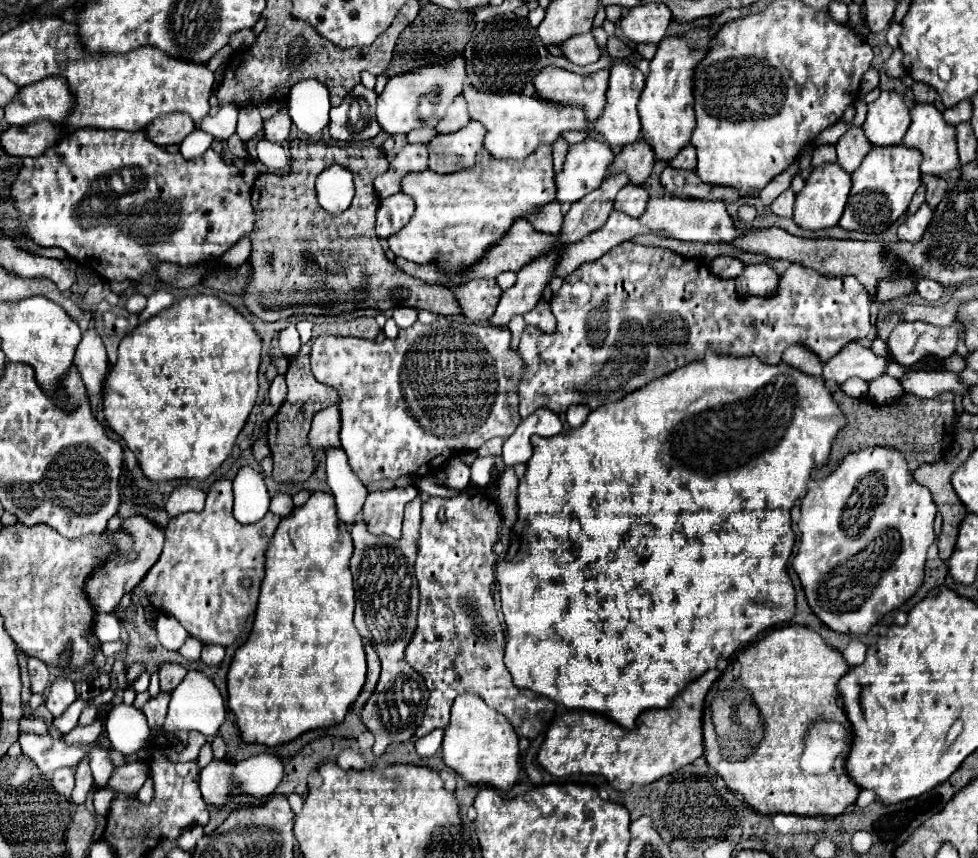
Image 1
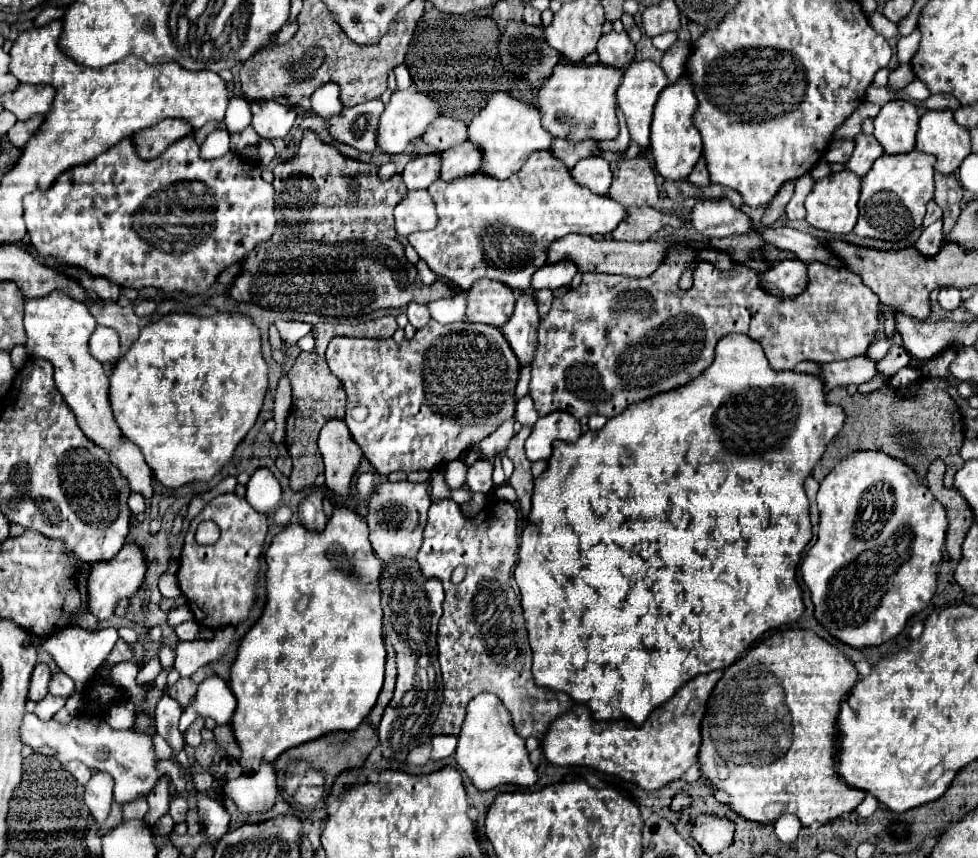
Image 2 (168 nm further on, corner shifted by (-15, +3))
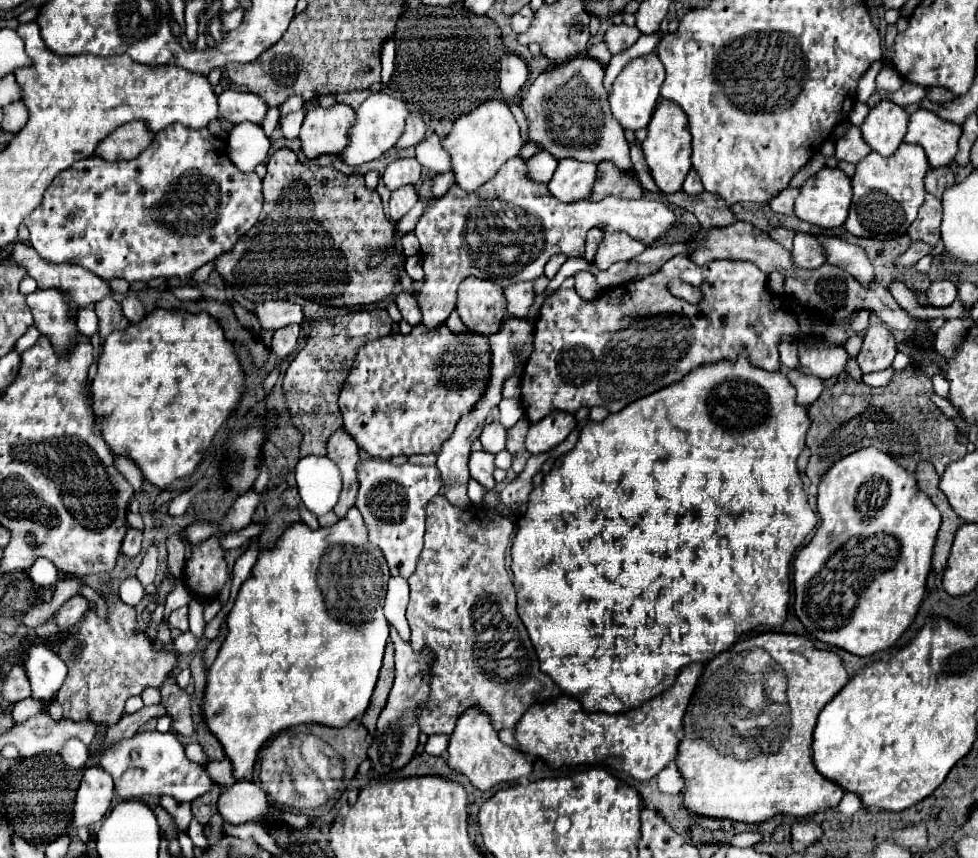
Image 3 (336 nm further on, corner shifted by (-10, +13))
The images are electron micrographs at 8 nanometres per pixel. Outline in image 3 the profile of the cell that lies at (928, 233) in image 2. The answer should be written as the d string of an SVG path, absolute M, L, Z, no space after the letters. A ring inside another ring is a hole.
M913 241L911 247L901 255L901 259L897 259L897 267L909 267L915 265L919 259L923 259L925 255L931 255L933 245L925 243L925 241Z

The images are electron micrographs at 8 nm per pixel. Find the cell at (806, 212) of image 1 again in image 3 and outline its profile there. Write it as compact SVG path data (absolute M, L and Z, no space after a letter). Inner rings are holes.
M823 167L817 175L809 177L801 187L801 193L795 201L795 215L801 221L819 225L823 229L835 229L845 223L849 205L851 205L851 179L839 167Z

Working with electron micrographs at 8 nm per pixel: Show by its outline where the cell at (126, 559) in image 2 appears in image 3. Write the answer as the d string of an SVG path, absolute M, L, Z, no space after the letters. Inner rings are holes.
M75 595L69 601L65 601L65 605L55 613L55 621L61 629L65 629L81 621L87 611L89 611L89 601L83 595Z

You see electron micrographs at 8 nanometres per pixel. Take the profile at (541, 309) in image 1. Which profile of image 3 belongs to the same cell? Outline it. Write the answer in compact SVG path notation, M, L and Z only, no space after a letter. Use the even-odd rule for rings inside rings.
M527 281L527 283L509 285L505 289L505 297L507 297L507 311L509 311L509 315L513 315L513 317L527 317L529 309L535 303L533 283Z

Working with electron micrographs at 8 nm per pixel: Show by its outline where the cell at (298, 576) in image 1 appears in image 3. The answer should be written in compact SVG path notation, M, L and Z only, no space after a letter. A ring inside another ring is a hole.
M351 507L333 527L319 527L317 531L303 523L291 523L271 549L259 553L257 563L249 579L241 585L227 617L227 637L215 663L207 671L203 701L205 723L231 759L233 775L237 779L243 779L253 771L259 749L277 733L303 723L343 727L367 711L389 639L389 623L383 617L387 581L387 563L379 549L369 545L367 529L357 507ZM331 583L365 583L369 619L361 623L335 619L327 609L323 591L323 587Z

